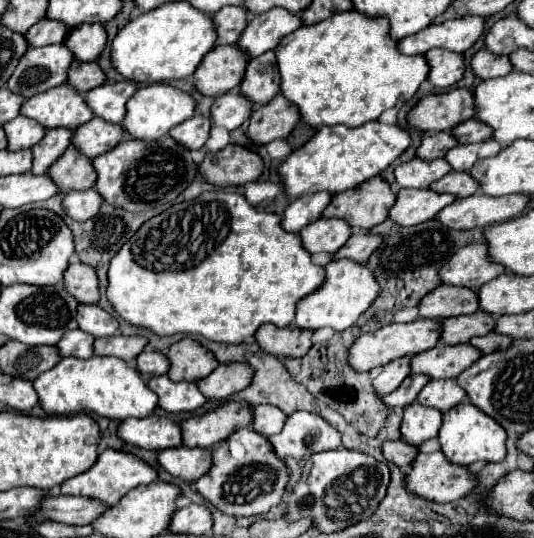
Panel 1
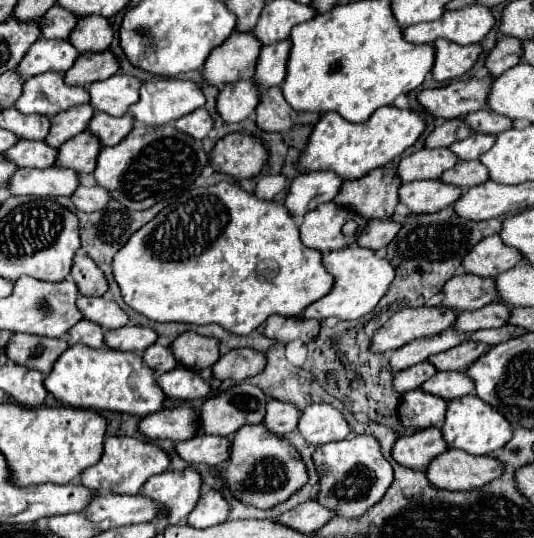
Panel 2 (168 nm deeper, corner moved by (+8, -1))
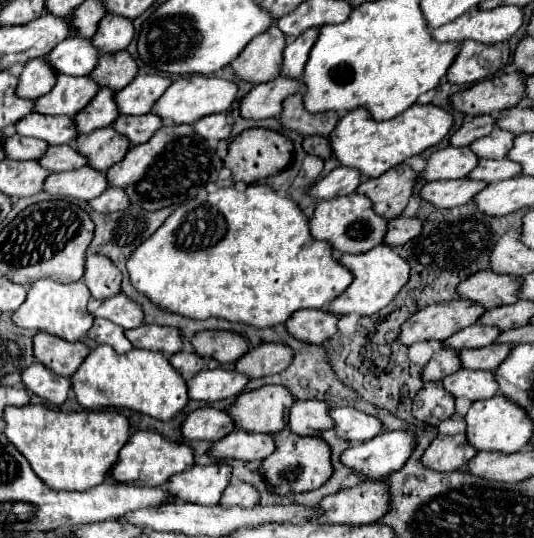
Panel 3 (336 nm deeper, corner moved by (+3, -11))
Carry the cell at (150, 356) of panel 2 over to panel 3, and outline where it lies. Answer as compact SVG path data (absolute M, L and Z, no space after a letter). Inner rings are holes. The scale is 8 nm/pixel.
M177 352L171 356L171 364L175 366L175 370L183 374L185 380L189 380L191 376L195 376L205 368L205 358L195 352Z

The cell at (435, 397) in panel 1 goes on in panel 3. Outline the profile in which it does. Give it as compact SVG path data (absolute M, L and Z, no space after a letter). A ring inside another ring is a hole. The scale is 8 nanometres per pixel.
M461 368L443 380L443 386L453 396L465 396L469 400L485 400L499 392L495 372L489 370L467 370Z

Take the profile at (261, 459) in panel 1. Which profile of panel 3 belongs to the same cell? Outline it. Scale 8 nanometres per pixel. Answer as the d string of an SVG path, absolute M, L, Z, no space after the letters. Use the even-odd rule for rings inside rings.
M289 428L281 430L275 434L277 450L265 458L261 464L261 472L269 484L269 488L283 496L289 492L307 492L323 486L331 474L333 474L333 464L331 464L331 448L325 440L319 436L295 436Z

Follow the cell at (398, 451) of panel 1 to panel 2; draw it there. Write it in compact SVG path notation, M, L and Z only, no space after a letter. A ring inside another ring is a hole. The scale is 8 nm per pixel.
M426 428L418 430L412 436L398 438L392 446L392 458L412 470L424 470L426 462L444 450L446 442L442 440L442 432L438 428Z

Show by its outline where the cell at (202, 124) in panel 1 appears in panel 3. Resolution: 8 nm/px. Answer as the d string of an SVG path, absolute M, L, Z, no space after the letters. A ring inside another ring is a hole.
M211 114L211 116L203 116L201 120L197 120L193 124L195 132L207 140L221 140L221 138L229 138L231 136L231 124L227 122L225 114Z

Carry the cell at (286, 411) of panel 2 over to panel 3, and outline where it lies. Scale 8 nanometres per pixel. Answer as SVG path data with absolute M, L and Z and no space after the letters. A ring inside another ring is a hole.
M297 400L289 412L289 428L299 436L315 436L331 430L329 410L329 404L323 400Z

